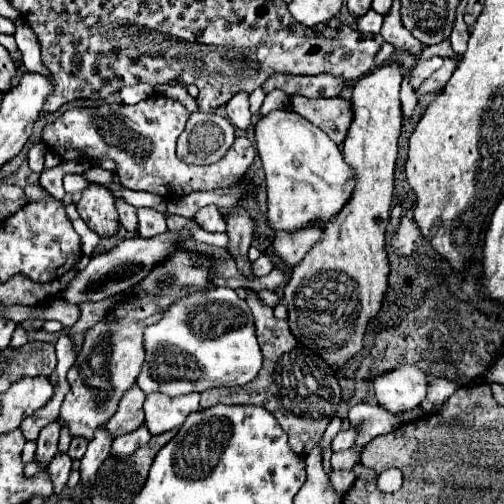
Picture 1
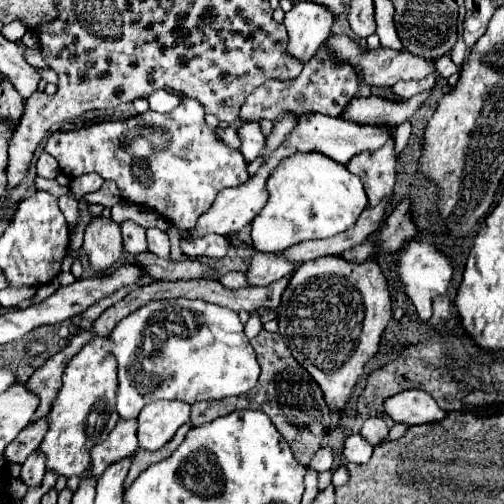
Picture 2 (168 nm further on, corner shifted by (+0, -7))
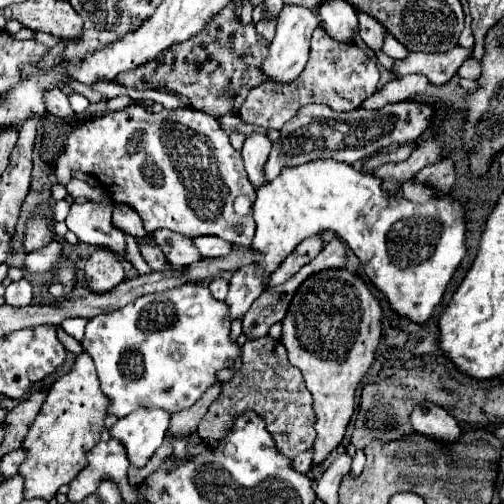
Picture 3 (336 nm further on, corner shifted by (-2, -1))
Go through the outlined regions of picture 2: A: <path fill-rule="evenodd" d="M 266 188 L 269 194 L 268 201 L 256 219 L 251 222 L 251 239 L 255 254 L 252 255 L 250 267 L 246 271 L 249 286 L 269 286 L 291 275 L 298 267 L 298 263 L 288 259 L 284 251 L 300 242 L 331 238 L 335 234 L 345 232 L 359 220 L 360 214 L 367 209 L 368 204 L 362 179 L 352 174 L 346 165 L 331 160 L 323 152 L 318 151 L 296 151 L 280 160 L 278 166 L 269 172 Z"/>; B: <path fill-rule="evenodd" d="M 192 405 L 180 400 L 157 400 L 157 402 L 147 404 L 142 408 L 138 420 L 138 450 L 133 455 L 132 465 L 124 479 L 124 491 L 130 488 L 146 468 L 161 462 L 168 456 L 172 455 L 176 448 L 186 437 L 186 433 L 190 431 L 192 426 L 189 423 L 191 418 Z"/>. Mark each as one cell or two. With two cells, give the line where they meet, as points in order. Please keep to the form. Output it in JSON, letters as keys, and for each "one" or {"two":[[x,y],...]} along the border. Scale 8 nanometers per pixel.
{"A":{"two":[[255,251],[269,251],[283,252]]},"B":{"two":[[188,423],[184,423],[166,443],[156,450],[138,447]]}}

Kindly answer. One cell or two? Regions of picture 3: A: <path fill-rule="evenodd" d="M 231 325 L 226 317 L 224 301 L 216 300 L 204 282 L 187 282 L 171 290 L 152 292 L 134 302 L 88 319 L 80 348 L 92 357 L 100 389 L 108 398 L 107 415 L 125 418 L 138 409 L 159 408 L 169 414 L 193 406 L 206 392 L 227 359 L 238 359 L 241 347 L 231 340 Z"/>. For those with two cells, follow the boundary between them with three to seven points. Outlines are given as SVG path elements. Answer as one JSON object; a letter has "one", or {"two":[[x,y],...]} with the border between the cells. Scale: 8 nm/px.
{"A":"one"}

